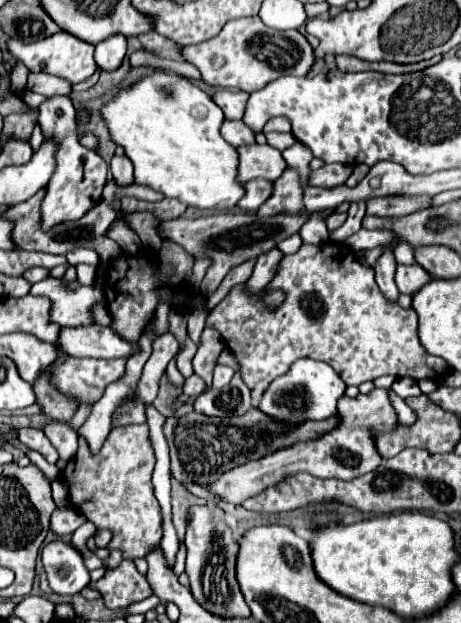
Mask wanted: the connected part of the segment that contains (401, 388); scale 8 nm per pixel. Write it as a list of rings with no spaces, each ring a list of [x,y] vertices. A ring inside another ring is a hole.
[[[397,379],[391,389],[393,389],[401,399],[407,399],[407,397],[411,397],[411,395],[419,395],[419,387],[417,387],[417,383],[413,383],[411,379]]]

